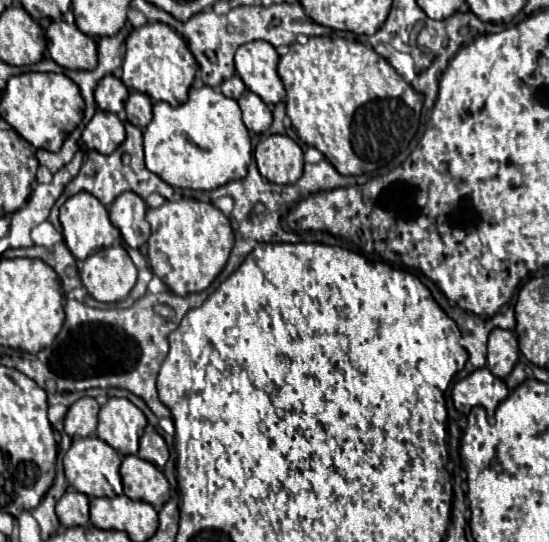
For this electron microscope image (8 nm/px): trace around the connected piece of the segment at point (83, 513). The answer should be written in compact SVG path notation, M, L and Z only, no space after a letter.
M66 492L58 504L56 514L62 526L86 526L88 524L88 496L80 492Z

